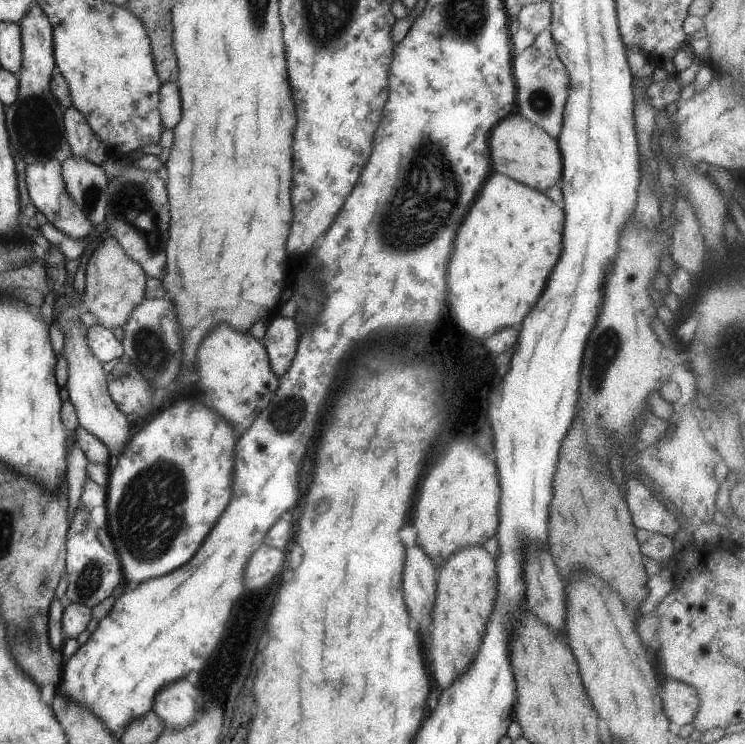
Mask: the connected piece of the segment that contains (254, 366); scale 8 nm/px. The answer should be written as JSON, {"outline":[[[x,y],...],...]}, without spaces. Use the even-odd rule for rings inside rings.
{"outline":[[[217,326],[197,348],[197,376],[199,388],[209,398],[211,408],[219,418],[239,432],[245,430],[269,404],[279,385],[279,378],[270,370],[268,357],[261,341]]]}

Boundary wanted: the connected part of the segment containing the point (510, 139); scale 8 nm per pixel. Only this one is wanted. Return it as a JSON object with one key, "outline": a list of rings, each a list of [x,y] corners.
{"outline":[[[519,114],[508,115],[490,131],[491,166],[498,174],[544,193],[561,179],[562,163],[558,141]]]}

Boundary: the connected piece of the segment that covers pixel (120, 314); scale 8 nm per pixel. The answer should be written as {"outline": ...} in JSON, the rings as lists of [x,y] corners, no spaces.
{"outline":[[[103,237],[91,253],[85,268],[85,289],[81,295],[81,304],[84,310],[95,316],[100,326],[107,329],[122,328],[130,311],[144,300],[147,280],[144,269],[125,254],[114,237]]]}

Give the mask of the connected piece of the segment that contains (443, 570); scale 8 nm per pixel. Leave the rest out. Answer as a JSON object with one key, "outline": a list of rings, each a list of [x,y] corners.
{"outline":[[[482,546],[456,549],[437,568],[436,594],[430,613],[426,648],[436,689],[441,690],[457,679],[473,661],[493,607],[495,562]]]}

